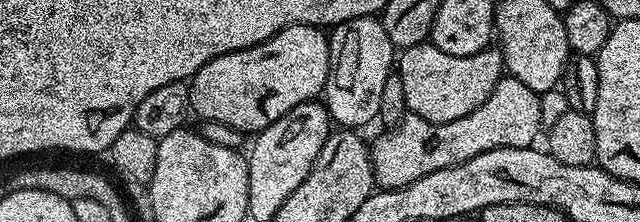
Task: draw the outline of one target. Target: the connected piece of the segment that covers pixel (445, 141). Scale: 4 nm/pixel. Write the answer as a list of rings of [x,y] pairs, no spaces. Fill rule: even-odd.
[[[503,77],[491,97],[487,97],[475,113],[467,113],[467,117],[459,117],[459,121],[432,123],[418,115],[406,114],[396,127],[382,130],[382,135],[372,140],[374,184],[381,189],[411,185],[419,177],[435,173],[435,169],[459,165],[491,149],[534,146],[538,142],[537,134],[543,131],[541,99],[542,96],[527,89],[523,81]]]

